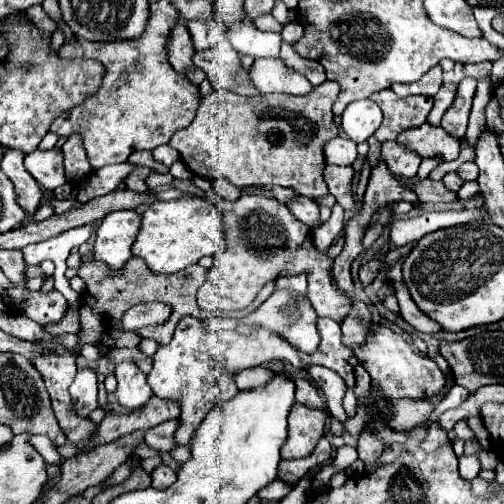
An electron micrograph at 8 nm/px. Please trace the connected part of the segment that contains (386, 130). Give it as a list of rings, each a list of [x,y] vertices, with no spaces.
[[[391,89],[373,93],[371,99],[383,111],[383,123],[375,131],[375,137],[379,141],[397,139],[399,133],[403,133],[407,129],[413,129],[413,127],[419,127],[425,123],[434,103],[433,98],[423,95],[397,97]]]

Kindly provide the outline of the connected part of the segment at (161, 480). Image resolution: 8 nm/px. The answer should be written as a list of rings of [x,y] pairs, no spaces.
[[[159,465],[153,473],[151,473],[151,479],[153,479],[153,487],[155,489],[167,489],[169,485],[173,485],[173,477],[177,477],[177,473],[167,467],[167,465]]]

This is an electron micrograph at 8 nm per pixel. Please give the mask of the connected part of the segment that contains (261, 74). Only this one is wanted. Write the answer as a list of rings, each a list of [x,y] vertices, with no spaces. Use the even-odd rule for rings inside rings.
[[[281,57],[255,59],[255,63],[249,69],[249,77],[263,95],[267,93],[307,95],[313,89],[309,79],[299,71],[287,67]]]

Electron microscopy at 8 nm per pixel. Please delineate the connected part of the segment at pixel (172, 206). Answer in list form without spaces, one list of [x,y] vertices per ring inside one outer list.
[[[183,197],[177,201],[155,201],[141,217],[141,229],[133,243],[133,255],[145,259],[155,273],[177,273],[195,265],[205,255],[217,255],[225,249],[223,221],[219,209],[201,197]]]

